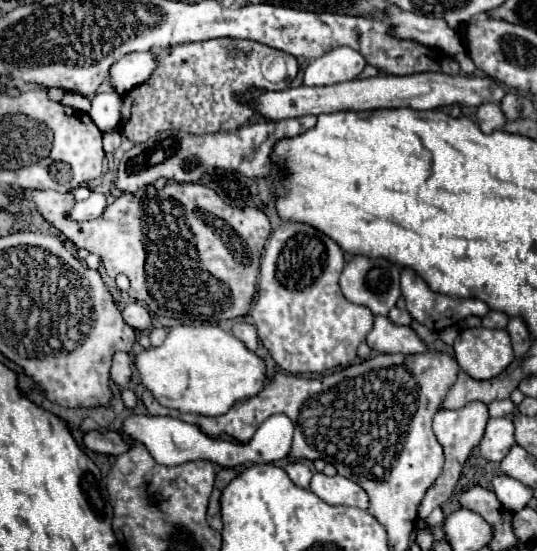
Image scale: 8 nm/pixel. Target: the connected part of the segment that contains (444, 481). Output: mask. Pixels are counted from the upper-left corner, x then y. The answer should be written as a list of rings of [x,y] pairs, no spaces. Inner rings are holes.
[[[474,401],[470,405],[464,405],[462,409],[456,409],[456,411],[448,411],[448,409],[440,409],[436,415],[434,415],[434,435],[438,439],[438,443],[442,445],[444,449],[444,467],[442,467],[442,473],[440,477],[432,483],[432,487],[426,491],[422,503],[418,505],[418,517],[424,519],[430,515],[430,511],[434,507],[440,507],[442,503],[446,503],[452,493],[454,493],[454,487],[458,483],[458,477],[462,473],[462,465],[464,461],[468,459],[470,451],[478,445],[478,441],[482,439],[482,433],[484,433],[484,427],[486,427],[486,421],[488,421],[488,407],[480,401]]]

